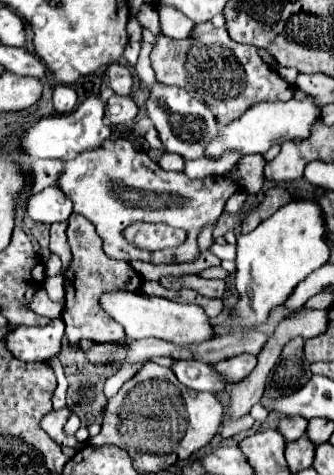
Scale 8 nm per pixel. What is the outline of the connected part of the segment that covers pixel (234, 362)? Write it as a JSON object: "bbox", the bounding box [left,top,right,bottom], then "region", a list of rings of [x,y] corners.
{"bbox":[214,355,256,387],"region":[[[236,355],[224,361],[214,363],[214,371],[222,373],[226,379],[226,387],[232,387],[234,383],[246,379],[250,375],[250,371],[254,371],[256,367],[256,355]]]}

